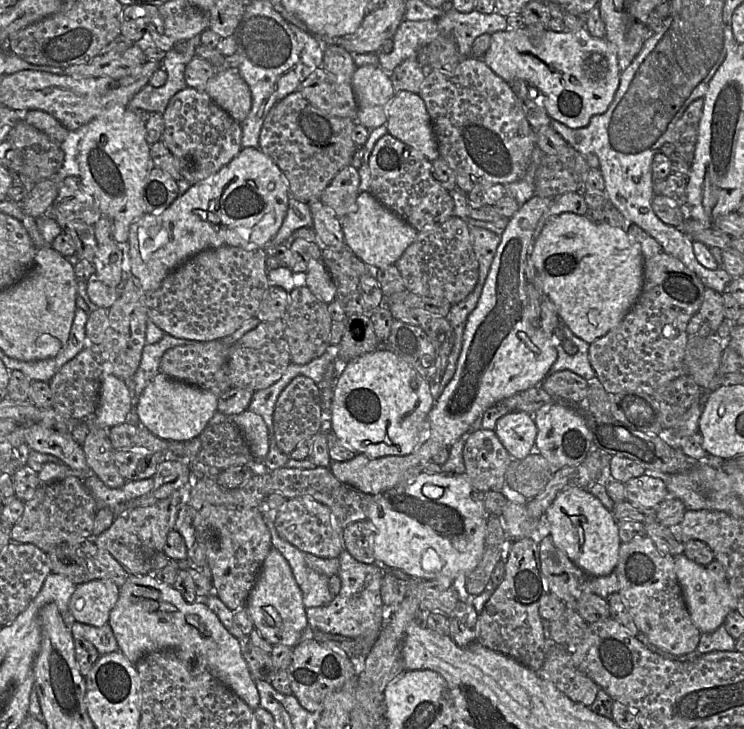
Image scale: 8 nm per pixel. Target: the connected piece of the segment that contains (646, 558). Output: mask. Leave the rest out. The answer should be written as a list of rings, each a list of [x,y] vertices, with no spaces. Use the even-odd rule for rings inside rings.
[[[647,536],[621,543],[615,569],[619,593],[638,630],[658,648],[674,655],[694,652],[700,631],[691,620],[677,581],[674,556],[658,548]]]

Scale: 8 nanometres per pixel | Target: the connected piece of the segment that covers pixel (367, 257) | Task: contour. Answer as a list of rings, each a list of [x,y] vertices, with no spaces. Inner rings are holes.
[[[369,191],[360,192],[351,211],[341,219],[348,248],[371,268],[395,265],[418,231],[379,202]]]

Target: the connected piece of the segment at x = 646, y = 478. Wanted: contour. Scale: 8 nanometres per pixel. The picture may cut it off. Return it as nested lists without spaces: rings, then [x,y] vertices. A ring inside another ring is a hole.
[[[646,474],[630,479],[624,485],[626,500],[646,508],[656,509],[669,496],[663,479]]]

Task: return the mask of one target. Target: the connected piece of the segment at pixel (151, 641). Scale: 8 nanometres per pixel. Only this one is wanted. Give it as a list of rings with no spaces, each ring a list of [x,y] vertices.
[[[152,574],[130,575],[119,588],[116,605],[110,612],[109,624],[115,635],[118,647],[129,661],[136,664],[143,656],[159,650],[176,650],[193,659],[210,672],[219,682],[233,691],[252,710],[260,707],[260,695],[256,683],[243,657],[240,641],[221,623],[217,615],[201,602],[188,603],[179,591],[158,581]]]

